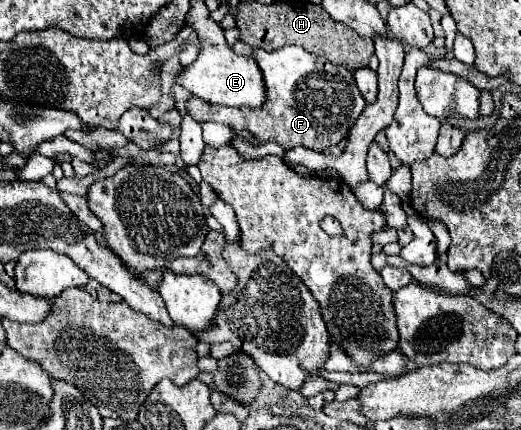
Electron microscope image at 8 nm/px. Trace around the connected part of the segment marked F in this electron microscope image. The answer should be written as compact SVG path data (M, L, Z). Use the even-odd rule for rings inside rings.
M286 45L276 51L256 49L254 59L262 69L264 83L266 83L266 103L262 109L230 109L220 105L210 105L200 99L188 99L186 109L192 117L202 121L216 121L228 127L246 129L256 135L258 143L274 141L284 149L292 147L308 147L314 151L324 151L328 147L338 145L360 117L362 109L366 107L364 97L360 95L354 73L346 67L332 65L326 57L308 53L302 47Z

